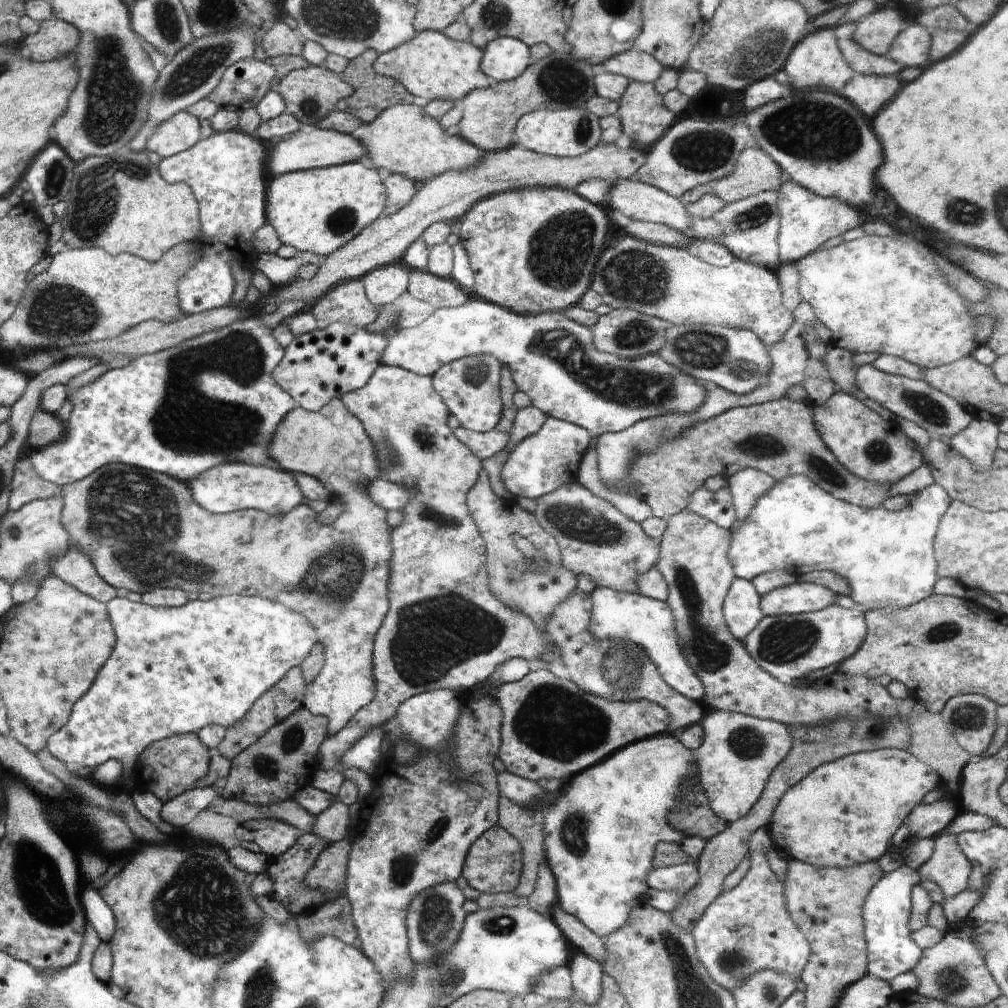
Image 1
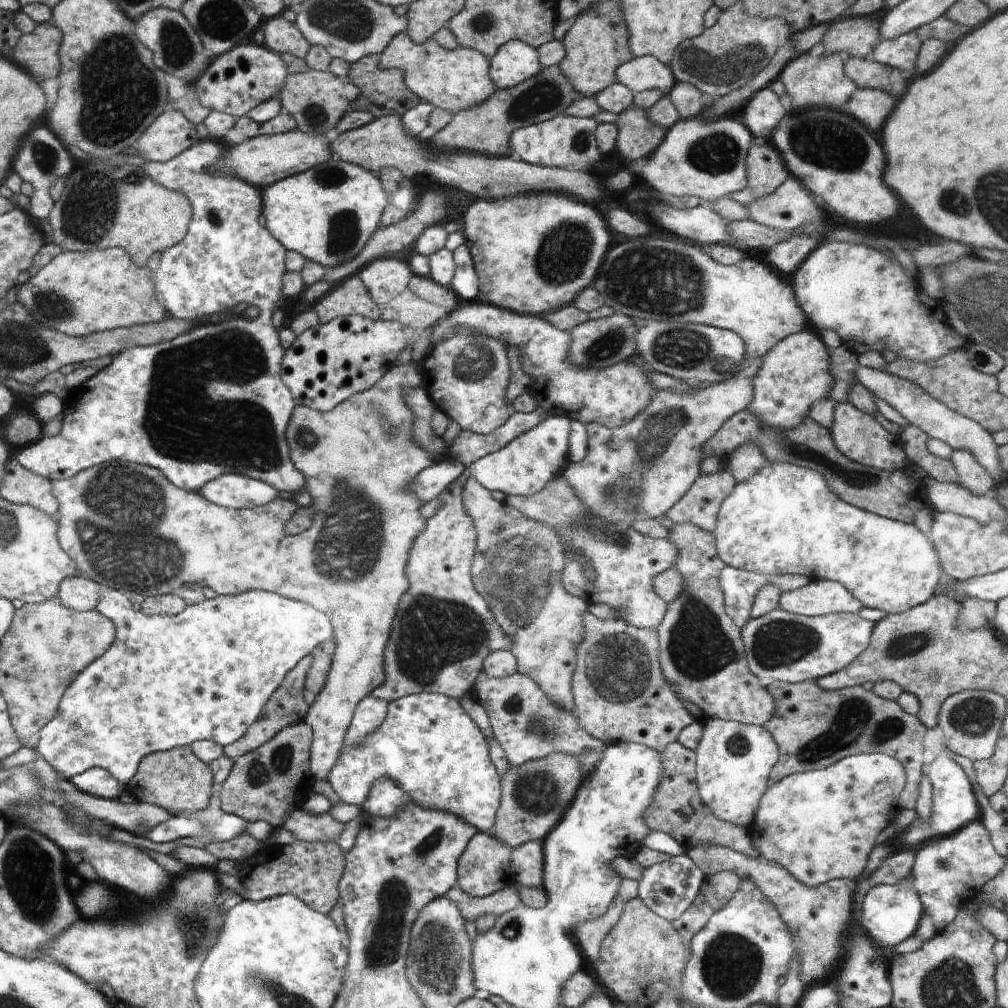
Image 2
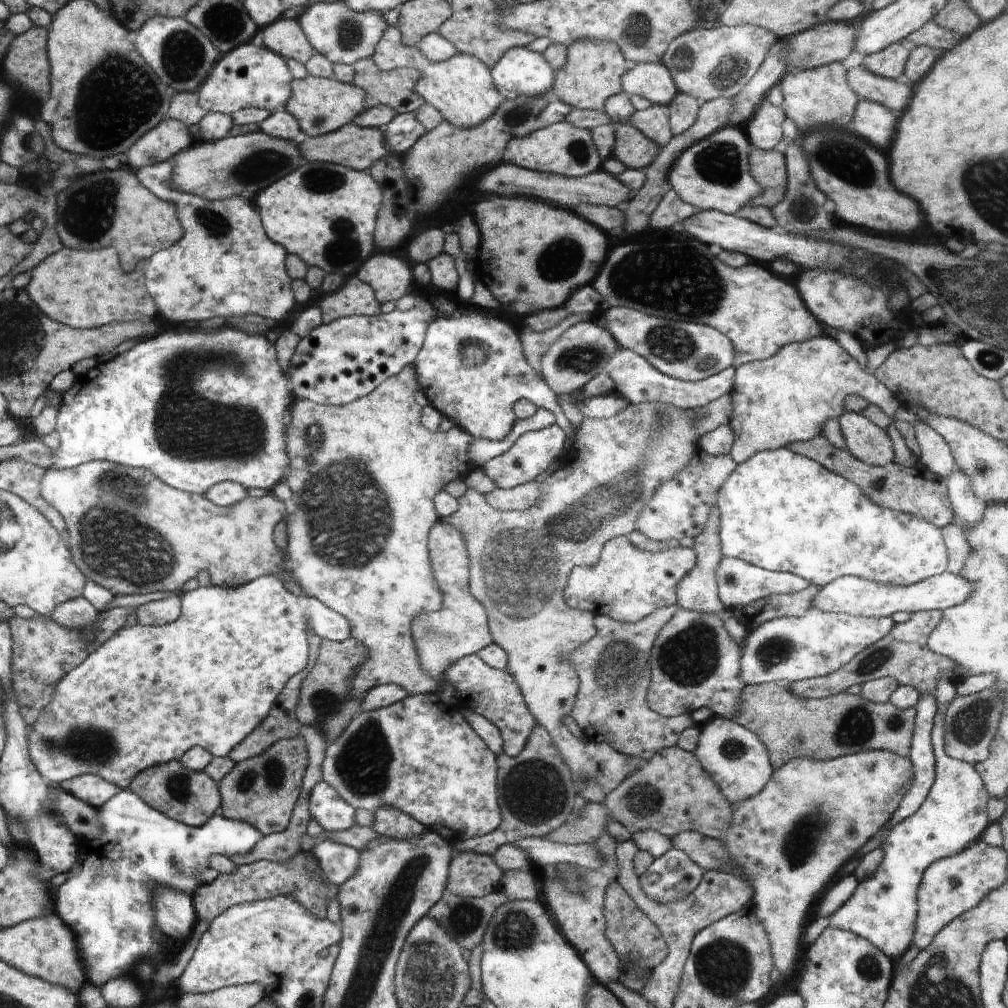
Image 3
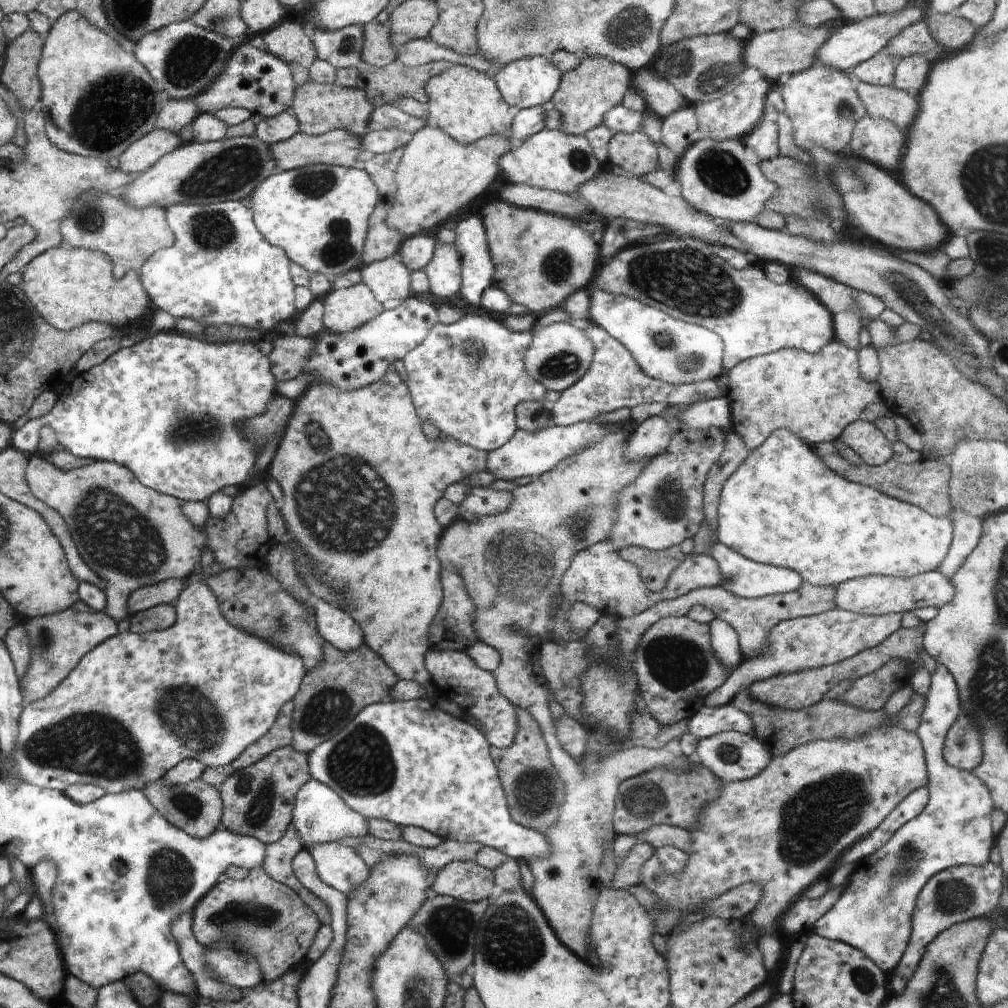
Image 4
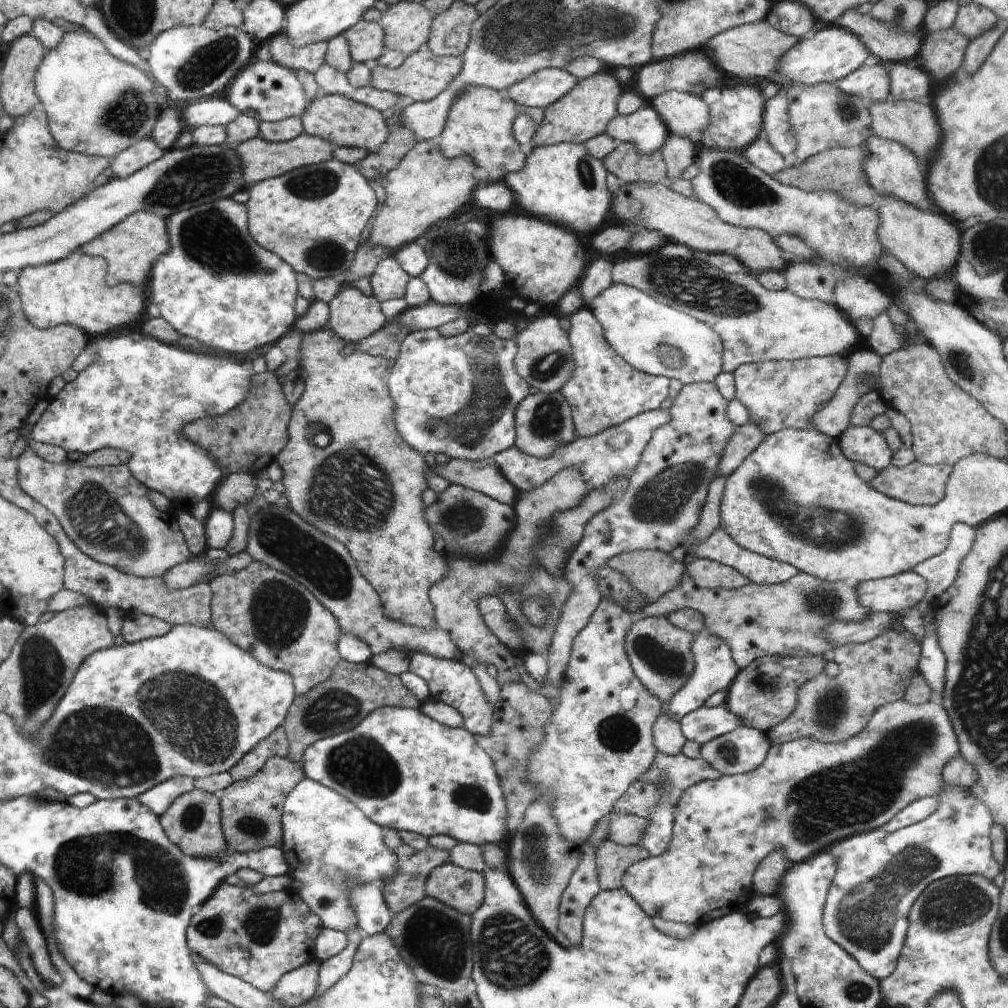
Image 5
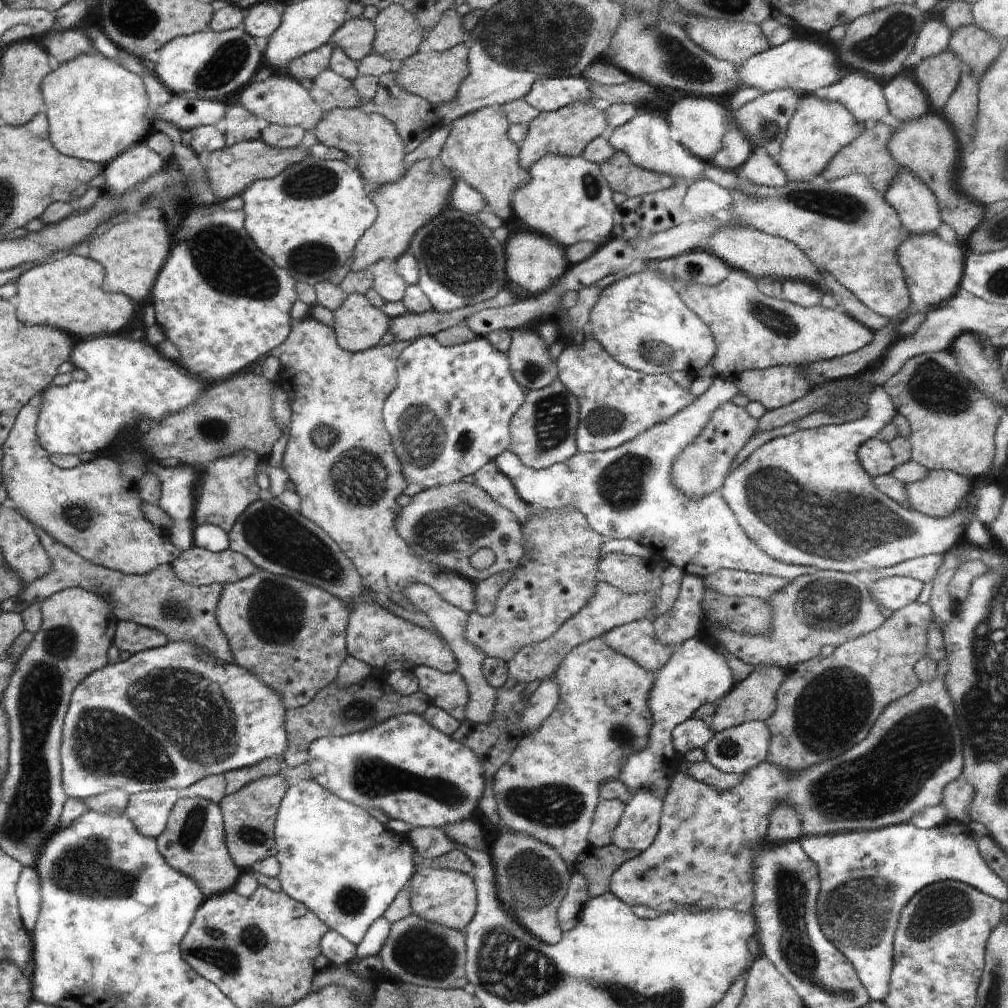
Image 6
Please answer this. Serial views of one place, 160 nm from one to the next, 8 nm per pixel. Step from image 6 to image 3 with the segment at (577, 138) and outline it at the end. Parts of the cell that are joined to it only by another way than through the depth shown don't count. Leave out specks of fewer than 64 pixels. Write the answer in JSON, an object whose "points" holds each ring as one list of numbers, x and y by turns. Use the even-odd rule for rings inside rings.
{"points":[[576,39,567,46,566,62,553,70,550,90,554,97,576,109,603,109,609,96,622,91,621,76,633,63,621,53,616,43,596,39]]}

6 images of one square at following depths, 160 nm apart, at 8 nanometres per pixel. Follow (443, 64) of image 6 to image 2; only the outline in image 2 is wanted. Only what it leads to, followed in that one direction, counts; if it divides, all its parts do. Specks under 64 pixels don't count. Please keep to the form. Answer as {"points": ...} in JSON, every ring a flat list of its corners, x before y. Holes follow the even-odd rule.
{"points":[[368,55,352,63,346,80,357,85,361,89,361,94,350,108,355,111,370,111,374,118,384,115,401,117,407,110,416,107,421,102,420,97,411,91,404,76,405,74,400,69,382,69,379,55]]}

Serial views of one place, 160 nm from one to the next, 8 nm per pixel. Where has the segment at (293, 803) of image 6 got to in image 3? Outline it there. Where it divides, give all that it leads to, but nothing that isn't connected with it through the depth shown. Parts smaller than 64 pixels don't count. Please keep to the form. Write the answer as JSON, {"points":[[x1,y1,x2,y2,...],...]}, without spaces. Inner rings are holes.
{"points":[[324,780,313,787,309,805,309,813,326,832,344,830,356,822,357,809]]}

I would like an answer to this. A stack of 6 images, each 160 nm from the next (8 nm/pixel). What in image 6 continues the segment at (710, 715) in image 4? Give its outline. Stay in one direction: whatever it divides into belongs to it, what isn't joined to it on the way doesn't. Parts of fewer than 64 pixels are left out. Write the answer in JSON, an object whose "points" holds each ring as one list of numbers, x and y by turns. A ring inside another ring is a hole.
{"points":[[690,717,674,727,672,731,673,747,685,755,690,749,703,749,714,735,715,732,709,723,702,719]]}

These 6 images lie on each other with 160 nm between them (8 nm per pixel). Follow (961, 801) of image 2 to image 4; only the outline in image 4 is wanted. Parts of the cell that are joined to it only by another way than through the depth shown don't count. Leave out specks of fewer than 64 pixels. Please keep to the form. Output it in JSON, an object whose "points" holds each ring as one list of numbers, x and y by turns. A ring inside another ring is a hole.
{"points":[[938,664,936,673,931,676,930,690,926,697,921,723,916,733,925,752,929,803,916,818,898,828,885,845,870,856,860,859,842,887,843,891,838,900,813,924,811,930,821,937,845,942,862,951,884,974,888,970,895,970,909,945,916,899,926,882,937,872,950,867,986,864,989,861,990,849,996,844,991,821,994,805,989,788,972,771,950,766,943,757,946,735,961,712,958,685,946,666]]}

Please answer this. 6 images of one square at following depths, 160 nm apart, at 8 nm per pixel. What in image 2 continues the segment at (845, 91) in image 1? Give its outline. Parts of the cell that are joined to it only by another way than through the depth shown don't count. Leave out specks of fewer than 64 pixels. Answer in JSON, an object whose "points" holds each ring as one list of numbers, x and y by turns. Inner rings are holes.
{"points":[[857,87,840,111,855,118,870,132,876,134,893,112,896,102,898,98,889,95,889,92]]}

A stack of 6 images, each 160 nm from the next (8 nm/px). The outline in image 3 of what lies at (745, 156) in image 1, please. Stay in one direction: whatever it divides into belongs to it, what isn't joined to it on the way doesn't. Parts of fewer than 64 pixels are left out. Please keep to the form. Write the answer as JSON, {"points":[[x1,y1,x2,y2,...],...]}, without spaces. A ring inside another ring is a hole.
{"points":[[752,147,749,154,750,172,761,191,750,199,751,205,772,208,787,189,787,168,782,153,775,149]]}

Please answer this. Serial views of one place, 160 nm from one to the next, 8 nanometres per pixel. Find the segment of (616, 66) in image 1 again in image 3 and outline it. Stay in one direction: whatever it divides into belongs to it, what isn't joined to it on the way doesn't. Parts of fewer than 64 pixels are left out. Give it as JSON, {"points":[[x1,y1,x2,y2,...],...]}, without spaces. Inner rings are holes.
{"points":[[635,63,621,76,622,91,640,95,651,103,668,105,679,91,670,71,660,63]]}

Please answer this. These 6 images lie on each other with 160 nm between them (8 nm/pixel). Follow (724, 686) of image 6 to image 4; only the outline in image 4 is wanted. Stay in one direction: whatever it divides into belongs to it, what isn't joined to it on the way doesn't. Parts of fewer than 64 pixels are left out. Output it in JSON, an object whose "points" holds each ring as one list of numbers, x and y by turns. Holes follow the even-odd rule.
{"points":[[714,618,708,626,714,654,719,658,719,663,732,672,744,659,739,647,739,636,730,624,720,619]]}

